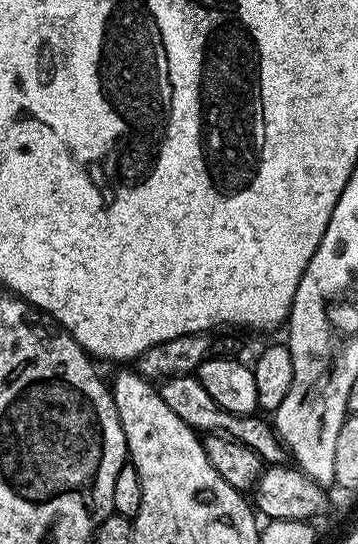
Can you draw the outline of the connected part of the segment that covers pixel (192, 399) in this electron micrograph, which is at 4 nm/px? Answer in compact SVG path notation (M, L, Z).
M195 374L166 379L158 383L157 389L161 400L165 400L166 406L179 419L185 420L185 424L189 424L192 430L202 432L204 435L226 434L228 438L253 448L253 452L257 452L257 456L262 458L264 463L279 464L284 461L285 447L279 441L274 425L268 419L266 422L265 419L259 418L263 416L234 414L225 408L221 408L213 400L213 396L209 396L209 392L205 392L205 384L201 384L201 380Z

